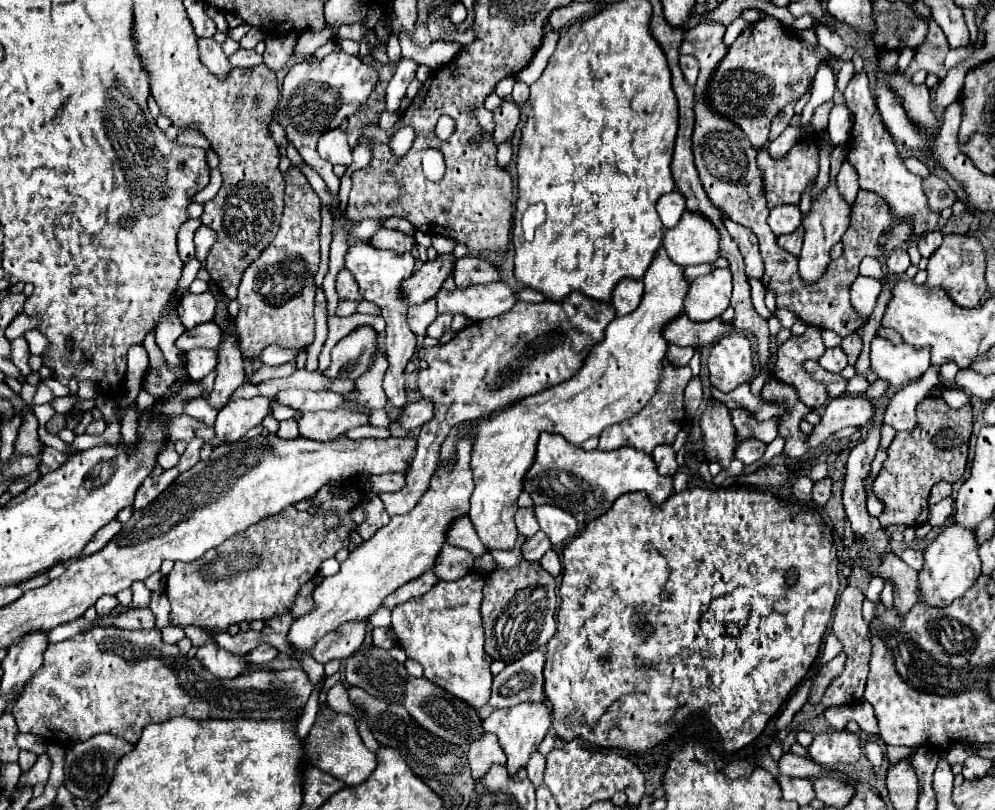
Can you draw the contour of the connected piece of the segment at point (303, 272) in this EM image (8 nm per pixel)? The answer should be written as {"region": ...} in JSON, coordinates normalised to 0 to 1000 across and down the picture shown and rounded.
{"region":[[[292,207],[286,215],[286,259],[282,281],[276,296],[264,309],[264,314],[246,333],[240,353],[240,388],[236,405],[242,420],[242,435],[246,444],[246,464],[252,467],[254,442],[268,425],[280,425],[284,430],[298,430],[315,422],[315,365],[317,365],[317,336],[321,328],[321,257],[323,247],[311,230],[309,220]]]}

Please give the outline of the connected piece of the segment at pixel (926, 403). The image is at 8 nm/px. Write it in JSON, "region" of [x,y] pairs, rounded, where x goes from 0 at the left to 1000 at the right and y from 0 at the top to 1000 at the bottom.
{"region":[[[932,489],[922,499],[922,526],[912,533],[902,533],[893,551],[891,573],[877,595],[877,610],[889,622],[883,637],[885,649],[908,647],[928,649],[934,637],[934,607],[938,598],[952,593],[960,595],[968,588],[972,573],[972,548],[976,538],[976,501],[954,504],[948,491]]]}

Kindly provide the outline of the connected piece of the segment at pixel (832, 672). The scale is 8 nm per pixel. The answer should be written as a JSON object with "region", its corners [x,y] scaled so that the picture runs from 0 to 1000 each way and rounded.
{"region":[[[843,807],[841,812],[837,812],[835,817],[831,817],[831,820],[823,827],[823,832],[821,832],[819,842],[817,842],[815,857],[813,857],[813,867],[823,867],[823,862],[825,862],[827,854],[829,854],[829,849],[833,847],[833,842],[835,842],[839,835],[845,832],[847,820],[849,820],[849,807]]]}

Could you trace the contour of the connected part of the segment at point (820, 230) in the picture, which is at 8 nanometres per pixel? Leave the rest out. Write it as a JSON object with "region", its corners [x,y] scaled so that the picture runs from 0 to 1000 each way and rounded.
{"region":[[[845,178],[845,180],[837,183],[837,188],[835,188],[835,227],[825,237],[825,242],[817,249],[815,262],[807,269],[809,296],[807,296],[807,309],[803,314],[803,338],[805,338],[805,346],[813,348],[813,351],[821,348],[825,343],[825,338],[829,338],[829,328],[833,328],[833,323],[835,323],[835,314],[833,311],[845,296],[847,286],[853,279],[855,257],[845,244],[845,240],[841,237],[841,230],[839,230],[839,217],[843,212],[849,193],[851,193],[851,178]]]}

